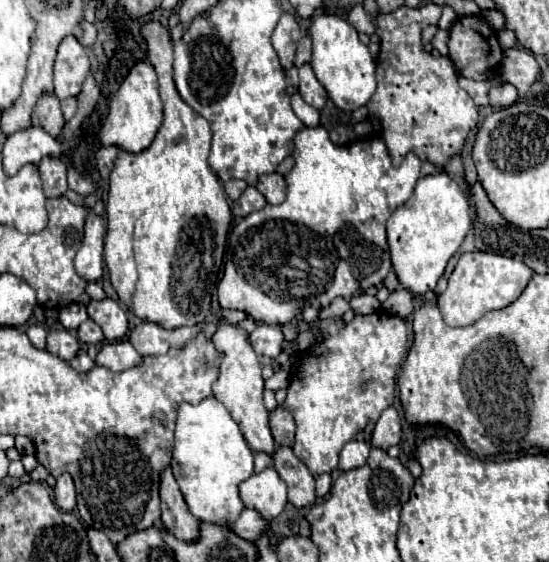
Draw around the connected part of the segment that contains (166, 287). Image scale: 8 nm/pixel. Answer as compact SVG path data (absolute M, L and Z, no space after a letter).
M148 21L142 25L140 33L148 43L148 61L158 73L164 121L148 149L140 153L128 153L124 149L118 151L118 159L110 173L106 201L108 231L104 239L104 260L120 301L140 319L158 323L162 327L190 327L204 323L206 319L223 263L232 213L222 183L208 165L212 141L210 125L202 115L184 103L174 87L170 31L160 21Z

